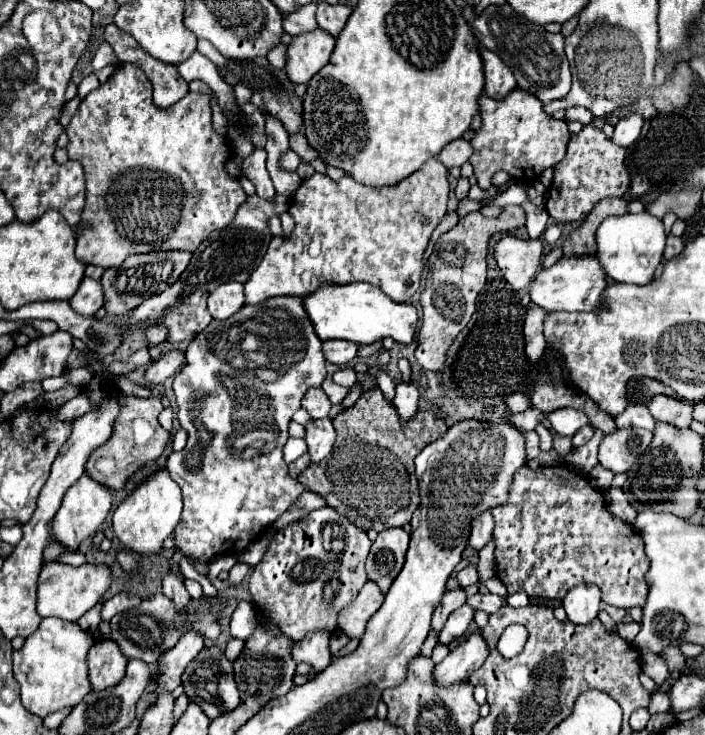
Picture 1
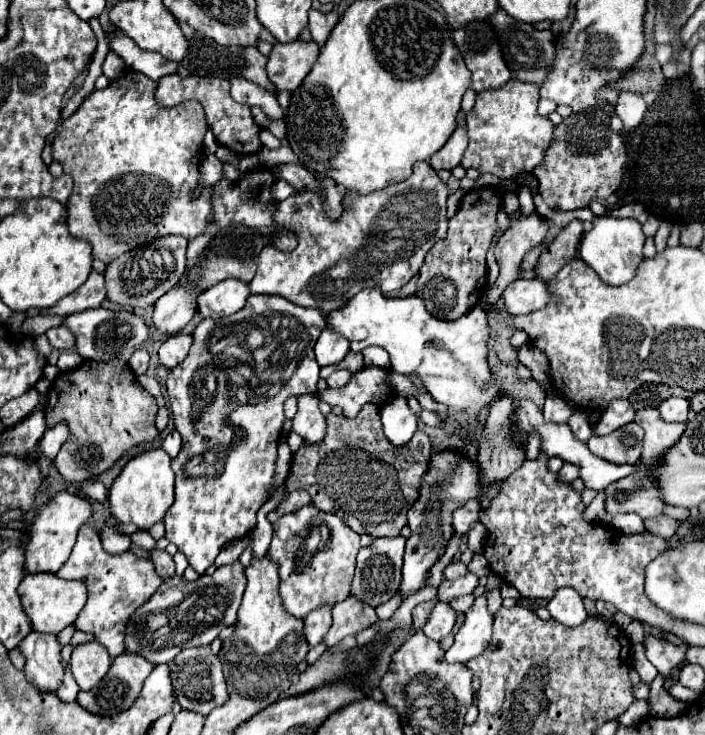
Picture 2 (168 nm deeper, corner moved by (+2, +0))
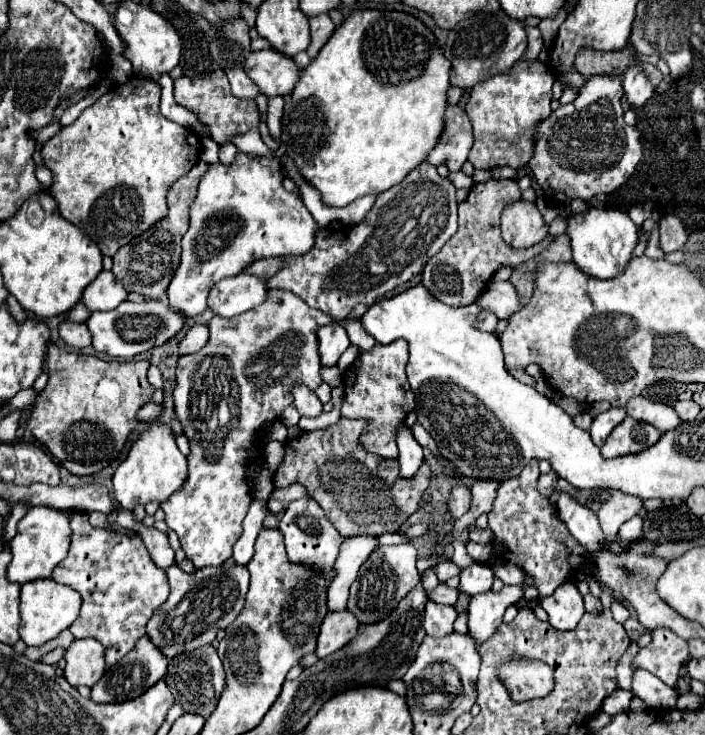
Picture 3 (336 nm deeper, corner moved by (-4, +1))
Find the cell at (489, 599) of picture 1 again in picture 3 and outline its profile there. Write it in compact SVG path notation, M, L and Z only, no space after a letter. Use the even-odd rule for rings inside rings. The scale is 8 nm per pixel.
M439 583L427 597L429 597L431 601L435 601L435 603L455 605L455 601L457 601L457 589L451 589L451 587L447 587L445 583Z

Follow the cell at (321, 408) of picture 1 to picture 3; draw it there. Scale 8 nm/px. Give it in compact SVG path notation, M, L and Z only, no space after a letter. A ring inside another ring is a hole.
M289 405L289 407L281 413L281 423L283 423L283 425L287 425L287 427L297 425L297 423L299 423L299 419L301 419L301 415L297 413L297 409L295 409L293 405Z

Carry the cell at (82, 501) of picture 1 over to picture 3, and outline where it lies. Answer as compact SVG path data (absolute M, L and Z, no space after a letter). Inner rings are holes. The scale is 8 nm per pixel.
M31 507L17 525L15 541L11 539L11 563L7 567L7 581L11 583L29 583L35 579L51 577L51 571L67 557L69 553L69 513L53 507Z

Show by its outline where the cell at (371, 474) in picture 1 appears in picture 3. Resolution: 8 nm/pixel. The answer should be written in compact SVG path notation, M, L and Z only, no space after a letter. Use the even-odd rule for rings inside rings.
M341 417L335 425L331 425L327 429L301 431L297 437L293 437L285 443L285 457L273 475L275 487L301 483L307 489L309 497L313 497L321 505L321 509L325 511L325 517L333 523L333 527L343 537L397 533L399 527L417 511L421 495L425 493L425 489L429 485L429 475L431 475L429 465L423 463L413 479L399 479L399 467L397 467L395 459L383 459L383 457L371 455L359 445L359 435L363 433L365 427L367 427L365 421Z

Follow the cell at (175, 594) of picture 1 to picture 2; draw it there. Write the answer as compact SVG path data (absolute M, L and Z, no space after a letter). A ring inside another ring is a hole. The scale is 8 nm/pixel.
M153 550L153 552L151 552L151 560L153 560L153 564L155 564L157 574L159 574L163 580L175 576L175 562L173 562L173 556L171 556L171 554L161 552L161 550Z

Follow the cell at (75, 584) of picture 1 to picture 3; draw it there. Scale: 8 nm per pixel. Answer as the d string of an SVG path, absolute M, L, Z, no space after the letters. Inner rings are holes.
M35 579L21 587L21 623L19 637L25 645L43 645L55 639L63 629L69 629L75 617L79 615L81 597L71 587L59 585L51 579Z

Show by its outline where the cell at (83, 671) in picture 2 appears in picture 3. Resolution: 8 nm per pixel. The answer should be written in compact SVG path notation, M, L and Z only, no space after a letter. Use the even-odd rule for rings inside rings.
M75 639L63 653L63 675L69 685L93 687L105 671L103 645L97 639Z

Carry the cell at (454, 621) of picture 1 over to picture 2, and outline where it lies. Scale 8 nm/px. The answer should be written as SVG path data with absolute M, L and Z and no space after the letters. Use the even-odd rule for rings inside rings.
M437 602L431 612L431 618L427 620L427 624L423 628L423 634L427 638L439 642L453 630L453 626L455 626L455 610L449 604Z

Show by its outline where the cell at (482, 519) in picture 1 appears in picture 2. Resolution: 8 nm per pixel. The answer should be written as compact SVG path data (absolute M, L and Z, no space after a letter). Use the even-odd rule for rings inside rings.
M467 500L459 510L453 514L453 526L459 536L467 536L471 526L479 522L479 500Z

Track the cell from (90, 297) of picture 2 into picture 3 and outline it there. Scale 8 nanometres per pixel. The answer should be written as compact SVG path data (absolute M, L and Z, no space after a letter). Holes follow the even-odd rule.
M101 271L83 293L83 303L91 311L111 311L127 299L127 289L113 277L111 271Z

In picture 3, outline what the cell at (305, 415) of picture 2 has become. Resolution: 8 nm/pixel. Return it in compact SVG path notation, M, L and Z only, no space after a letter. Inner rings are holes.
M295 385L291 389L291 395L293 395L293 405L297 407L297 411L301 415L307 415L307 417L315 417L321 413L323 405L319 401L319 397L305 385Z

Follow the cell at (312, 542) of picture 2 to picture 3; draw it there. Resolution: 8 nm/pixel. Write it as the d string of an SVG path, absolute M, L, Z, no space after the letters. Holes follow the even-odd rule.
M303 497L299 501L289 503L289 507L285 509L281 521L279 521L279 529L285 535L285 547L287 547L287 555L293 563L305 563L305 565L315 565L319 567L325 577L331 581L335 575L335 559L339 553L339 545L341 545L341 535L337 533L337 529L333 525L329 525L325 513L321 511L321 507L317 505L317 501L313 501L311 497Z

